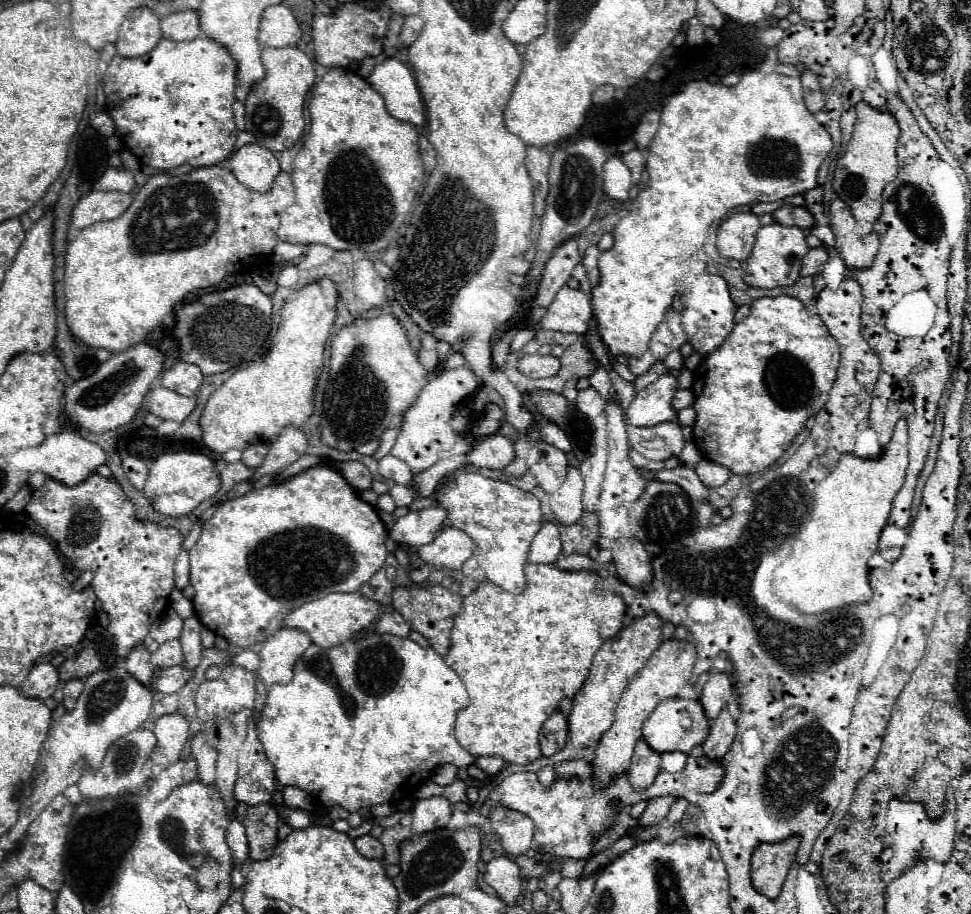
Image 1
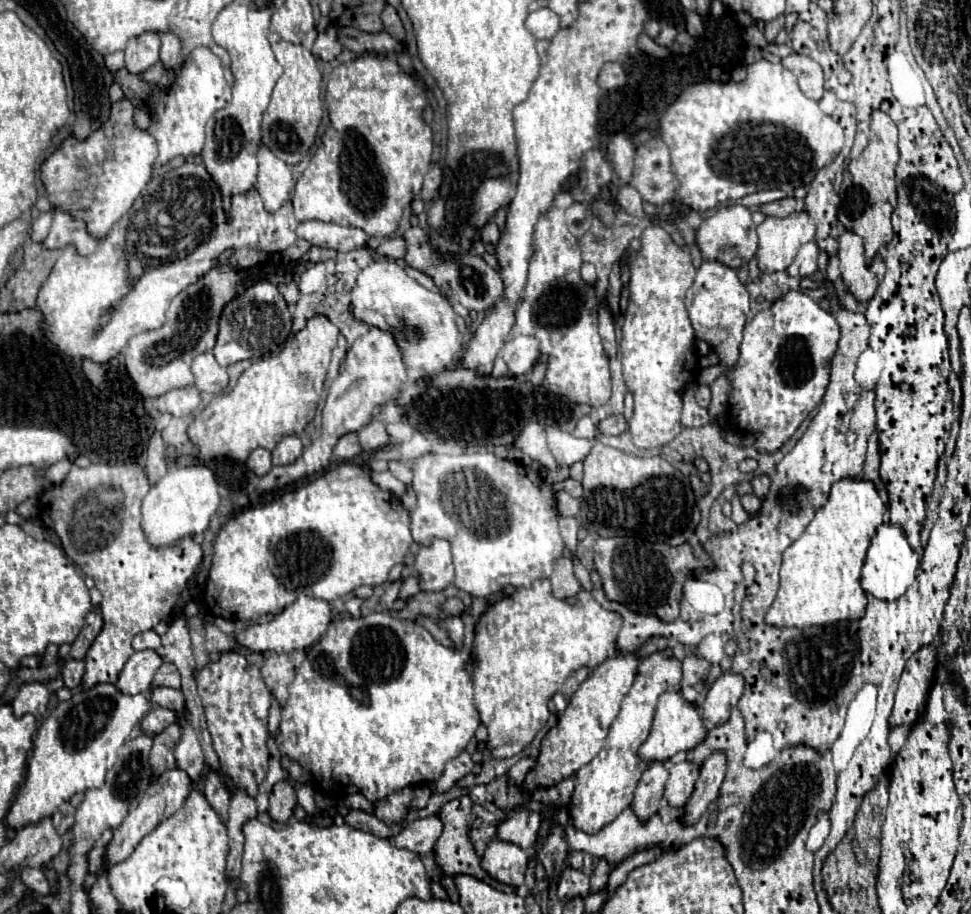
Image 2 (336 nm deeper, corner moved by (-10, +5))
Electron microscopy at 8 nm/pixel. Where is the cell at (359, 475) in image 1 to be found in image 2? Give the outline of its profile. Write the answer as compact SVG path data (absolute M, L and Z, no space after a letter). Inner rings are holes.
M350 432L350 434L344 434L336 448L334 448L334 456L346 460L346 458L354 458L356 454L360 454L360 446L358 446L358 436L356 432Z

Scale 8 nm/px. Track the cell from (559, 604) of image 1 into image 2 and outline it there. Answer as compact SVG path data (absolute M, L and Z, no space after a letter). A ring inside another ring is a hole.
M536 580L530 588L518 588L512 596L498 600L488 606L482 614L476 636L474 636L474 704L480 712L482 724L488 728L488 748L494 758L510 758L520 754L538 734L538 730L550 718L548 700L556 694L562 682L574 670L588 666L596 668L606 658L614 654L616 634L622 626L622 620L616 612L604 610L590 592L580 590L576 596L576 604L566 604L564 600L556 600L552 596L550 582Z

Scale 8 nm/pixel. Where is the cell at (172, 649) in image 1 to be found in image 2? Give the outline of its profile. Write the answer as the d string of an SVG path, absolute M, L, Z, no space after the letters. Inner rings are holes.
M154 650L136 652L124 664L116 686L120 688L120 692L128 692L128 694L148 692L160 664L162 664L162 658Z

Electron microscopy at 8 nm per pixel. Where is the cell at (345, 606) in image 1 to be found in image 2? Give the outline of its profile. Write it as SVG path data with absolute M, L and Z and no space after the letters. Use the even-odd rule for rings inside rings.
M298 596L298 600L290 606L286 606L280 614L272 616L270 620L264 620L260 624L252 624L244 630L238 632L238 636L234 638L236 644L240 644L246 650L252 652L292 652L292 650L304 650L308 646L312 646L314 642L318 642L322 638L322 634L328 630L330 626L330 604L326 600L314 600L308 596Z

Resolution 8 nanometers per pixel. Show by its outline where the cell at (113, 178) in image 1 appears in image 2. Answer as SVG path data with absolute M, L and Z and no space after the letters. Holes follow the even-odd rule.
M196 48L184 66L166 70L162 62L154 64L150 70L142 74L142 78L154 84L154 106L156 106L156 122L150 124L150 132L158 140L158 160L156 168L164 166L168 160L176 156L200 154L204 148L204 124L212 114L232 100L230 84L224 80L220 58L214 56L208 48Z

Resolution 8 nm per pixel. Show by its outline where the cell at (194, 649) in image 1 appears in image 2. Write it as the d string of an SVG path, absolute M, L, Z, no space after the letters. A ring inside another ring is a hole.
M158 706L152 712L148 712L148 716L144 716L144 720L140 722L140 728L146 736L156 736L176 720L175 712Z

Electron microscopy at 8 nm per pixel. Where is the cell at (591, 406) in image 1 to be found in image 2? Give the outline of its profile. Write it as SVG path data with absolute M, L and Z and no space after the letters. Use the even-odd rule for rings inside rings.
M568 192L556 196L554 206L536 224L534 258L530 262L526 294L516 310L516 330L540 340L540 352L548 356L542 386L574 404L602 406L610 400L608 356L598 334L598 298L592 284L580 278L580 248L564 222L564 210L574 198Z

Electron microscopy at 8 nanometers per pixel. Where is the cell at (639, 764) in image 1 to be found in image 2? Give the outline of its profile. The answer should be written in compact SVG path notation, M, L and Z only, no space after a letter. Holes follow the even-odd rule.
M652 762L644 770L634 794L634 802L632 802L632 810L636 812L636 816L640 816L640 822L656 814L666 780L668 780L668 770L664 768L662 762Z

